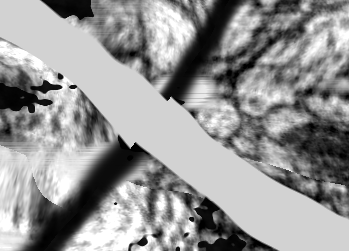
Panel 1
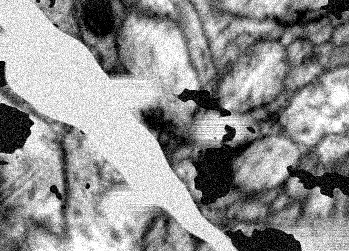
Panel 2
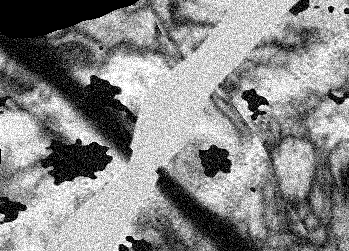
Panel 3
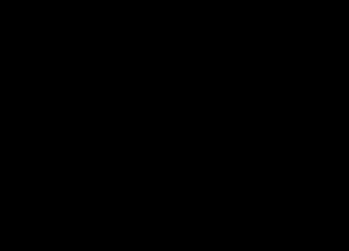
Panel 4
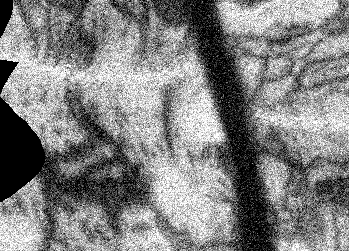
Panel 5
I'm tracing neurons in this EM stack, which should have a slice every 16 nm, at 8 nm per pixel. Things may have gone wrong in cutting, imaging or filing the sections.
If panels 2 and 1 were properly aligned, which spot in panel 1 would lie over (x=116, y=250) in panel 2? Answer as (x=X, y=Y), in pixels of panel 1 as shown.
(x=128, y=218)

